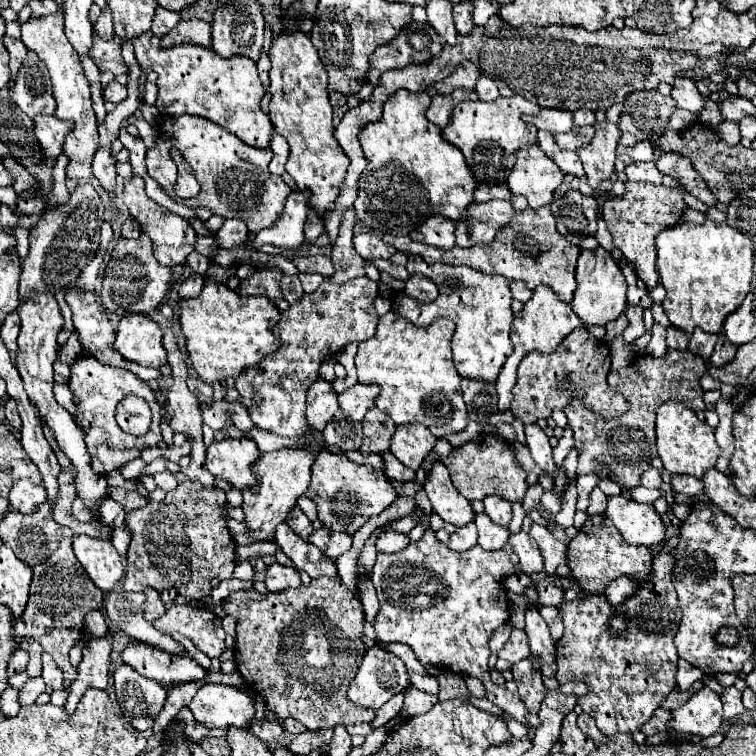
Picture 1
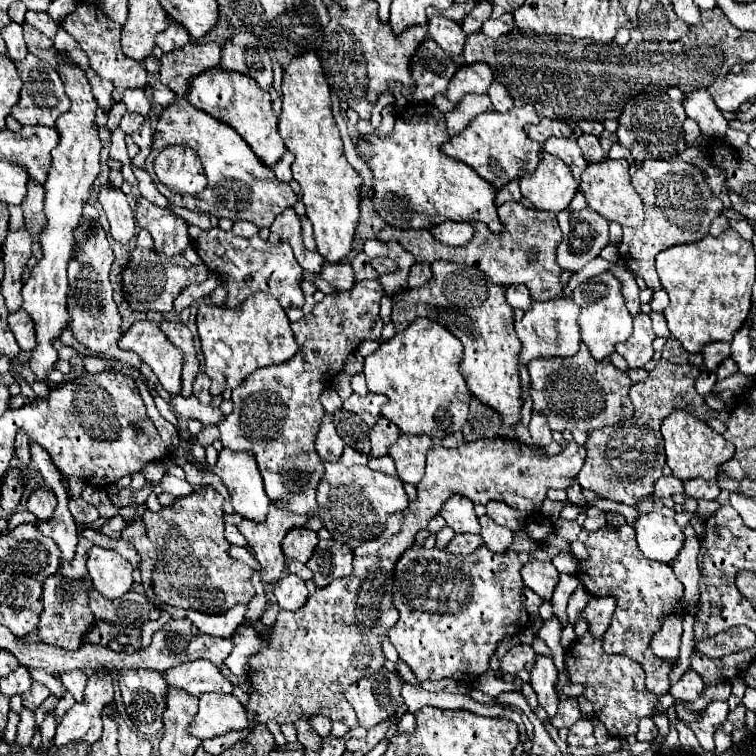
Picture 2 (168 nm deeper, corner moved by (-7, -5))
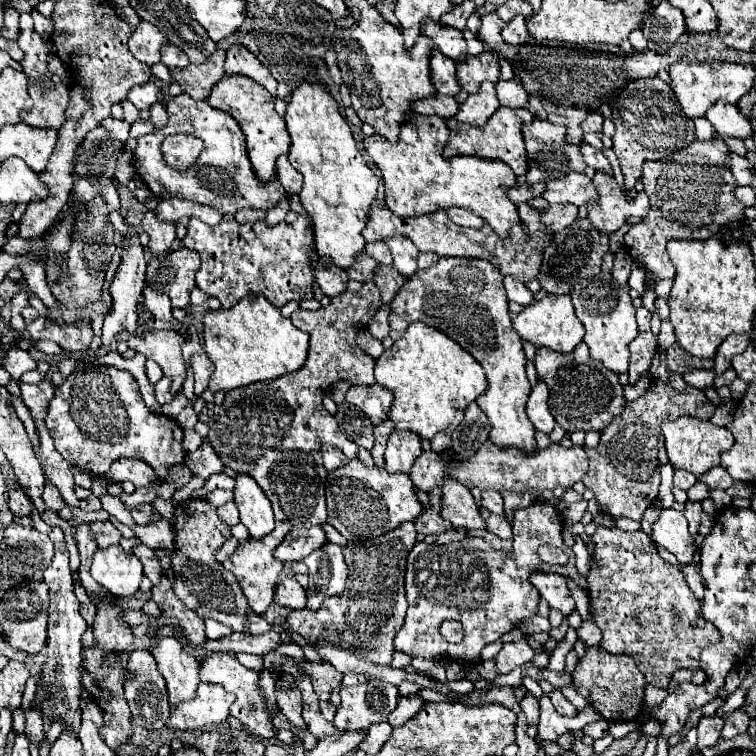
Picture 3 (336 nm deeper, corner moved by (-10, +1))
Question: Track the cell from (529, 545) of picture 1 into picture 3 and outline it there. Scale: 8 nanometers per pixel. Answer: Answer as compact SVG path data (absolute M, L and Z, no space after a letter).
M534 573L532 575L532 585L538 589L540 597L548 601L548 605L562 615L570 615L576 609L576 603L570 595L570 589L566 585L566 579L560 575L544 575L544 573Z

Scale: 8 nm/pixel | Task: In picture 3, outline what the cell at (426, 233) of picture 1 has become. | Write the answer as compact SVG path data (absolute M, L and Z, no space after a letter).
M452 207L446 211L448 217L452 217L452 221L460 227L476 227L480 229L484 225L484 219L478 217L476 213L472 213L470 209L462 209L462 207Z

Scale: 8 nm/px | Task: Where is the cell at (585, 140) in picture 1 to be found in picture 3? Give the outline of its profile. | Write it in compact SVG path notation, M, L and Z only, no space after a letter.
M582 143L582 155L584 155L584 161L586 161L588 167L594 167L596 171L602 171L602 173L608 173L608 175L614 175L608 159L600 151L596 151L592 145Z

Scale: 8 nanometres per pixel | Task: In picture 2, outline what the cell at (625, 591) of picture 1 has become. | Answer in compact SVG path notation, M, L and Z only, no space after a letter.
M593 597L585 607L589 631L597 631L597 637L601 637L611 623L615 607L617 607L617 599L613 597Z

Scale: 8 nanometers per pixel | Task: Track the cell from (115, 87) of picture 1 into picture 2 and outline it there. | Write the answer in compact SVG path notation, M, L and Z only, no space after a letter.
M125 89L123 103L125 103L127 111L141 113L141 115L147 115L149 109L151 109L151 103L149 103L149 99L147 99L143 89Z

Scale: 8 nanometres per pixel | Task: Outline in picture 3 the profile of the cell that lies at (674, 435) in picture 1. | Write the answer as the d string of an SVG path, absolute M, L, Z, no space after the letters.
M680 417L676 421L664 421L662 433L666 439L666 451L674 469L686 469L694 475L708 473L712 467L720 465L720 453L734 445L734 435L726 427L716 427L710 421L696 417Z

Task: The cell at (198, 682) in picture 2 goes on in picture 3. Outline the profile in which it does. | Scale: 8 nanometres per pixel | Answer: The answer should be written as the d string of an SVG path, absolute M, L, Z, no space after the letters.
M214 653L200 663L200 679L204 683L218 683L226 691L236 695L236 703L230 707L230 715L236 717L240 723L244 723L246 729L252 731L252 735L262 737L262 739L274 739L276 737L276 731L272 725L272 713L266 709L264 693L258 687L258 671L246 669L244 665L240 665L240 661L236 657L230 657L224 653Z

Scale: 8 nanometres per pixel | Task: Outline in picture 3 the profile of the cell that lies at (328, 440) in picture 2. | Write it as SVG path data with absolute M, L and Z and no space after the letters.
M322 449L322 457L324 457L326 471L334 471L348 463L348 457L344 453L340 453L340 449Z

